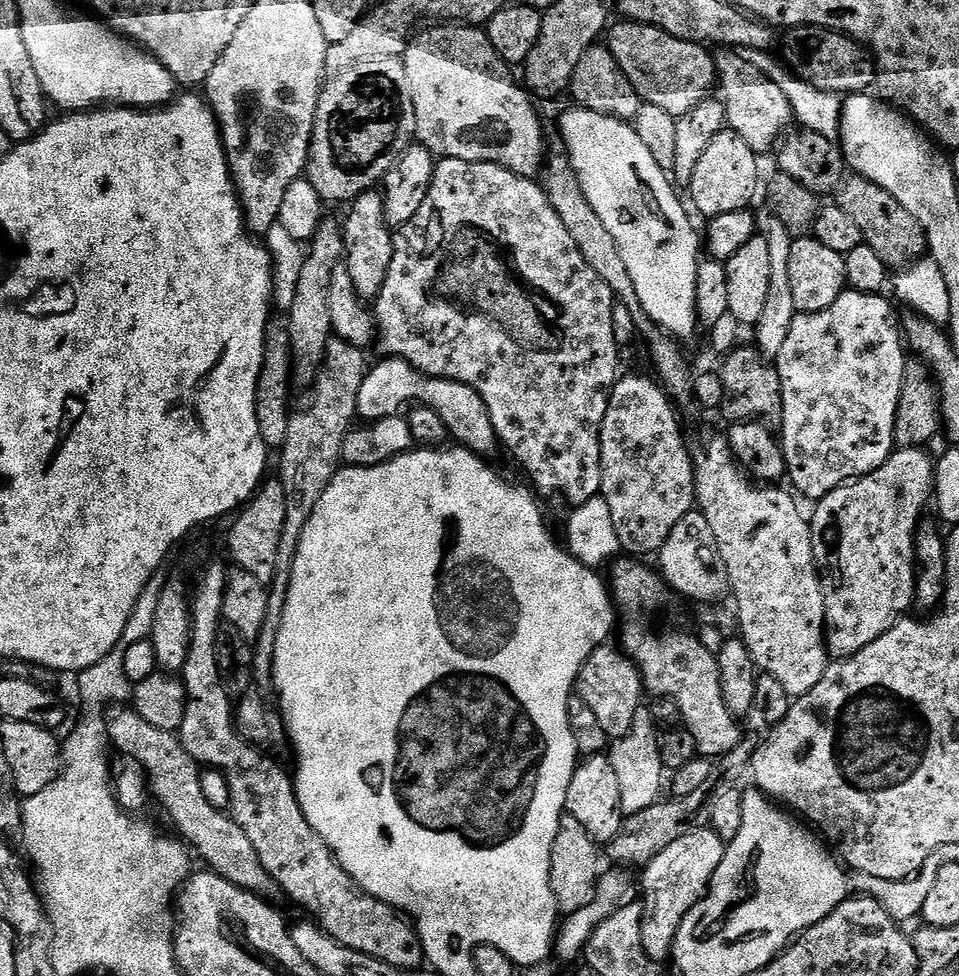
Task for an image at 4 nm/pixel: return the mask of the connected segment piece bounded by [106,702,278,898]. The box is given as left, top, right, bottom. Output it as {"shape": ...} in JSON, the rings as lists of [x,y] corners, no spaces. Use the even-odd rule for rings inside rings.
{"shape":[[[124,702],[111,705],[107,709],[106,719],[111,747],[115,751],[117,748],[121,757],[138,762],[144,767],[151,793],[154,796],[156,794],[157,800],[172,819],[173,826],[191,845],[195,855],[199,859],[201,856],[211,871],[217,872],[222,878],[234,882],[248,892],[255,892],[265,898],[277,895],[274,878],[266,874],[266,866],[262,866],[254,846],[250,846],[250,838],[246,838],[246,833],[242,831],[242,826],[234,823],[227,811],[210,806],[210,802],[206,802],[200,777],[202,766],[190,754],[186,754],[179,735],[158,730],[158,726],[150,726],[146,718],[136,713],[135,707]]]}

